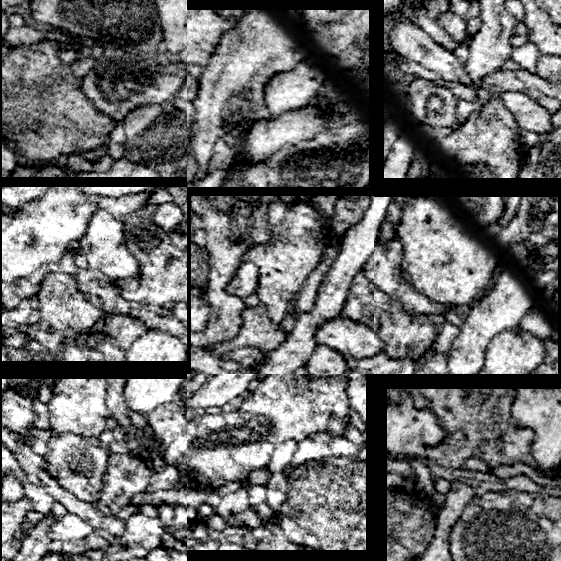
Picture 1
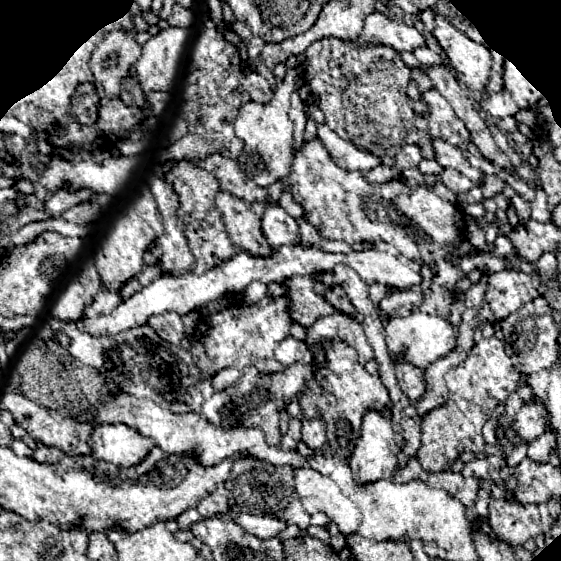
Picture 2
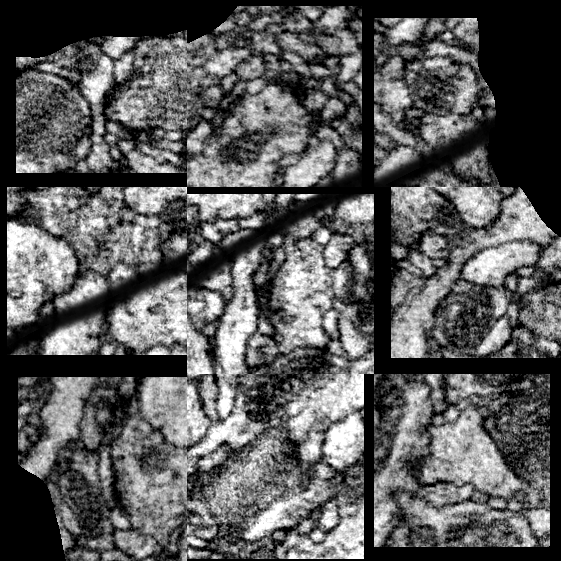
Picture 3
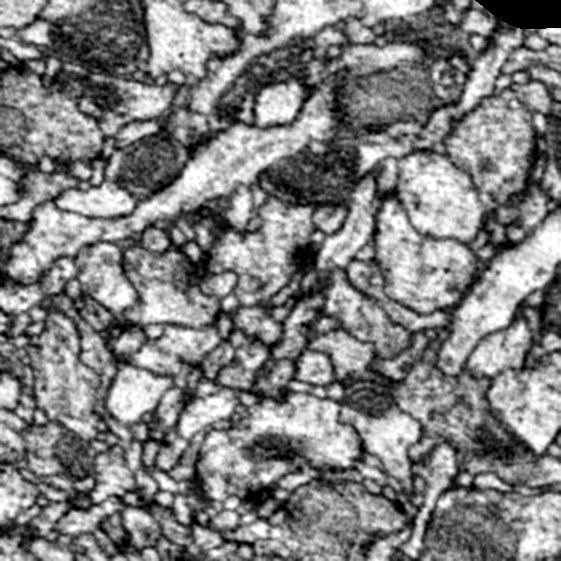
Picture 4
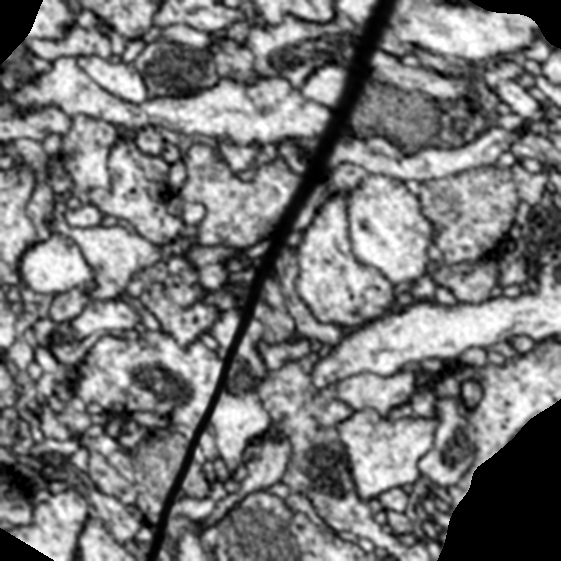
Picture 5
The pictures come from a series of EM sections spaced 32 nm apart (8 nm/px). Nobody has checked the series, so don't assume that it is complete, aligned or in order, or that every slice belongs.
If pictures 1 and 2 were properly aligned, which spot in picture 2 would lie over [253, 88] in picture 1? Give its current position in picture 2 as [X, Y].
[145, 474]

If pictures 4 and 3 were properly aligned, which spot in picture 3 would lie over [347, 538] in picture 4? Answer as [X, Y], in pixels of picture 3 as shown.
[159, 74]

